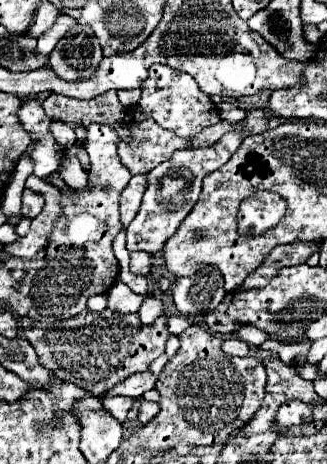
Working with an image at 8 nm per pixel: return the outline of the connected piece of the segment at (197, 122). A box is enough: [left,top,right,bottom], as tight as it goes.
[139,65,221,137]

